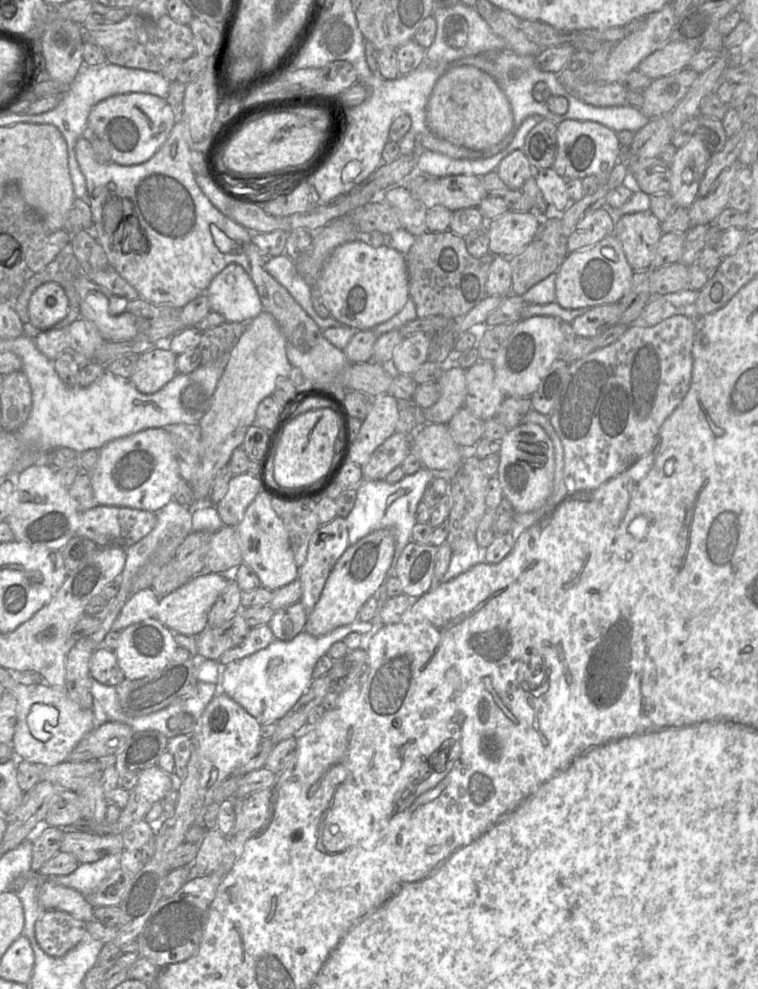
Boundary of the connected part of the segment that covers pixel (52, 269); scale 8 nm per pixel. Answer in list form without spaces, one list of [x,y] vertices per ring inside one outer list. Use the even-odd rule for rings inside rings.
[[[70,242],[60,251],[60,253],[56,256],[56,258],[45,267],[44,270],[35,274],[30,274],[28,276],[28,279],[25,285],[23,286],[21,292],[18,294],[17,298],[15,298],[13,301],[13,308],[15,309],[16,313],[18,314],[23,323],[29,323],[30,317],[28,312],[28,304],[33,292],[39,286],[41,286],[46,282],[56,282],[64,289],[66,293],[69,302],[69,312],[66,315],[66,317],[58,324],[56,324],[53,328],[47,328],[42,331],[47,332],[54,329],[63,329],[65,327],[68,327],[72,322],[76,321],[78,318],[81,317],[79,295],[75,288],[75,281],[78,277],[83,276],[86,275],[74,254],[74,250]]]

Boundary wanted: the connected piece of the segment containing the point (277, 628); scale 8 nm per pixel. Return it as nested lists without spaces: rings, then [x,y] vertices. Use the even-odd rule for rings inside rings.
[[[300,602],[275,611],[268,622],[276,640],[290,641],[305,629],[308,614]]]

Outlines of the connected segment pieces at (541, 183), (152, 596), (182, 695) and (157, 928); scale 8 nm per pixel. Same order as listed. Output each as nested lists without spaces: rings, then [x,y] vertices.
[[[552,167],[537,170],[535,179],[550,211],[561,213],[569,206],[571,200],[566,189],[566,179],[558,175]]]
[[[151,588],[131,594],[114,620],[110,632],[120,632],[126,627],[155,617],[160,597]]]
[[[178,646],[169,664],[161,671],[136,680],[124,679],[115,688],[123,712],[130,717],[146,716],[168,707],[174,702],[196,695],[196,661],[201,657],[193,656],[184,647]]]
[[[211,874],[188,880],[174,895],[161,900],[136,938],[140,957],[157,967],[184,962],[199,950],[210,906],[224,877]]]

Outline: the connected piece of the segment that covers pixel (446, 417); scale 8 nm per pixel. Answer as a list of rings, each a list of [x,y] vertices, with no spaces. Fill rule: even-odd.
[[[452,367],[444,371],[438,379],[440,398],[430,408],[423,409],[427,423],[447,424],[464,407],[466,370],[461,367]]]

